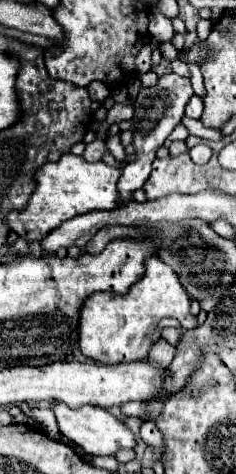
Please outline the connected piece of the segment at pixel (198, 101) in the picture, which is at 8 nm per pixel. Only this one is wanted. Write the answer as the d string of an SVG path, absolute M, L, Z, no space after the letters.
M193 95L193 99L187 103L187 111L185 111L191 119L199 119L201 113L203 113L203 99Z

